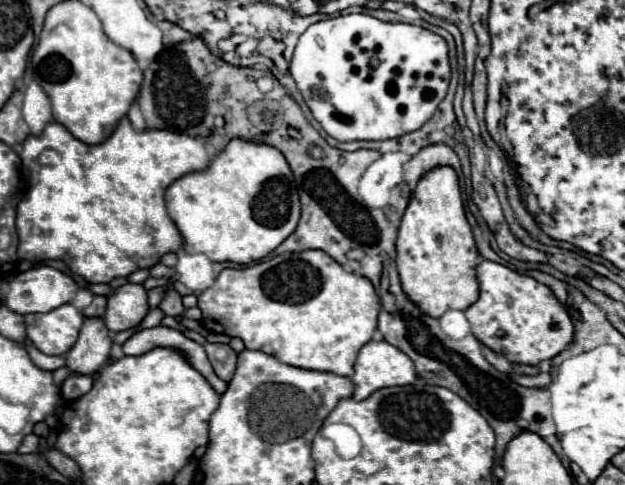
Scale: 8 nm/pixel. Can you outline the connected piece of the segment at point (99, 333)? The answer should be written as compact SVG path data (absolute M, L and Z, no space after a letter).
M86 317L76 345L66 353L66 365L72 373L92 375L110 357L112 335L102 317Z

